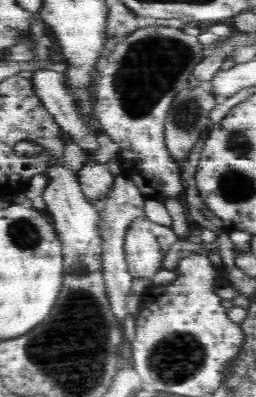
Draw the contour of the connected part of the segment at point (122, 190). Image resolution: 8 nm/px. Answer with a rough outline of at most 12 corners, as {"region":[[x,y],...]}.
{"region":[[116,175],[99,202],[102,272],[121,329],[133,275],[125,260],[130,222],[145,198]]}

